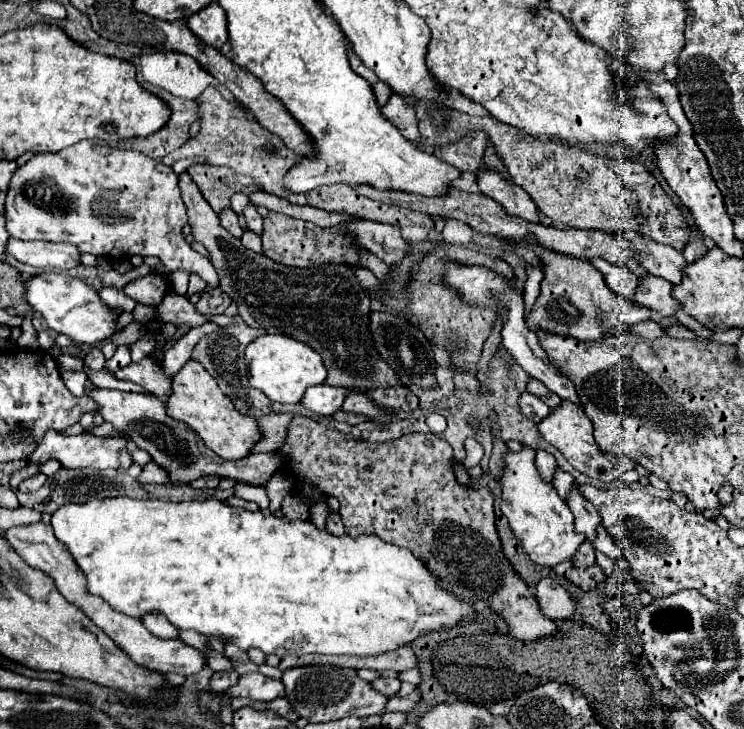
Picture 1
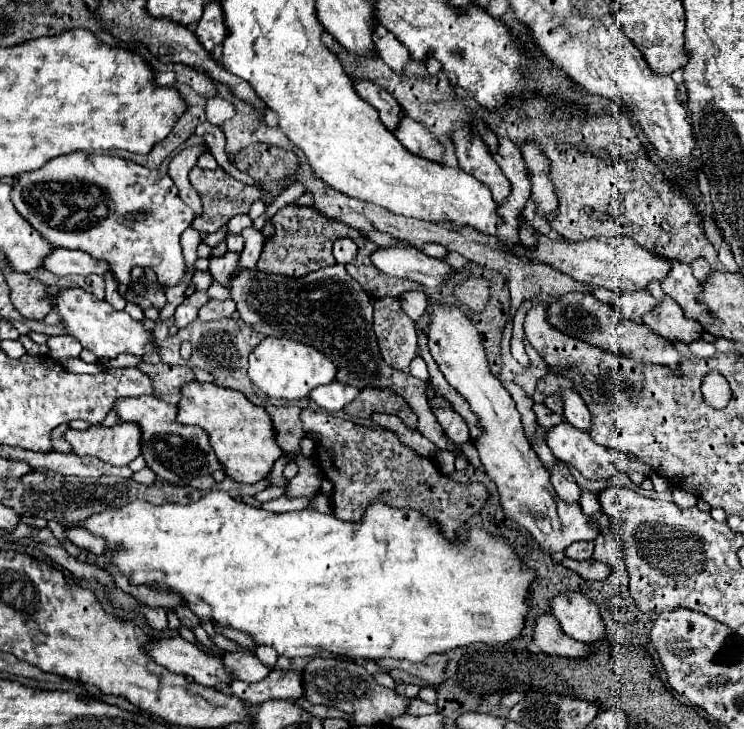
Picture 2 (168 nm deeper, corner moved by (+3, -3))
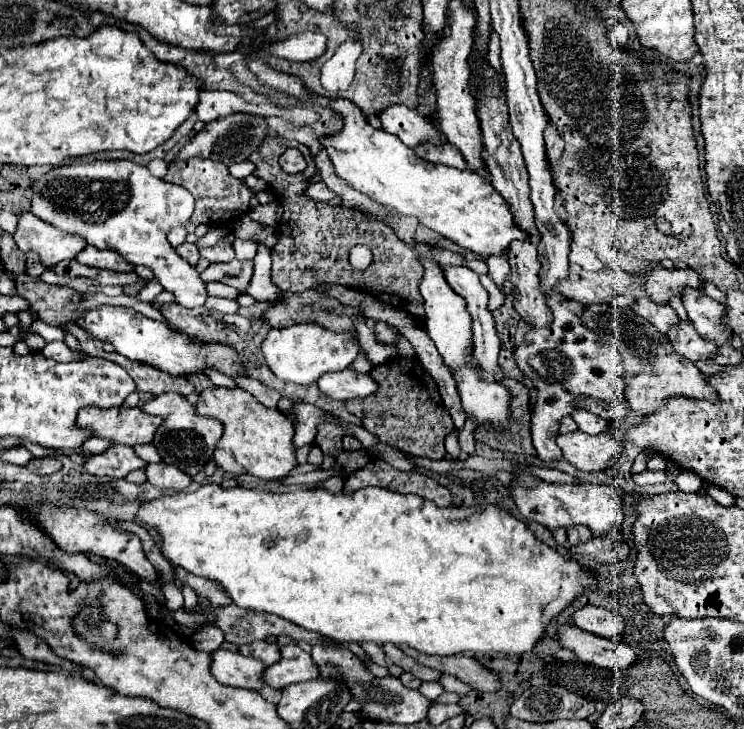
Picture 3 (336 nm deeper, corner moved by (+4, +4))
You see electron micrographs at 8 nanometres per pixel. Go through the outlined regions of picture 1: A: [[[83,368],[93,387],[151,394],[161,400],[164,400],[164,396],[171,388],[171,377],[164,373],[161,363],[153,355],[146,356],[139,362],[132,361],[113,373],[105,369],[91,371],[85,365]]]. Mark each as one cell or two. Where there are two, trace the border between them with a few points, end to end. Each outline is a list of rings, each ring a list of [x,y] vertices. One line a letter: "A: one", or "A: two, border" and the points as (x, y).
A: two, border (113, 373), (119, 379), (129, 380), (141, 385), (150, 393)

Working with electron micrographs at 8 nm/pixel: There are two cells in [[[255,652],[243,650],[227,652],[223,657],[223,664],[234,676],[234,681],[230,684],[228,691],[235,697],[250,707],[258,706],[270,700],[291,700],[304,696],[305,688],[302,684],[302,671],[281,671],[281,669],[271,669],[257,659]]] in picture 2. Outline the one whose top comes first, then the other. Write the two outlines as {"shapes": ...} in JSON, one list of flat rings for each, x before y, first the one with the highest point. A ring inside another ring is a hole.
{"shapes":[[[243,650,227,652,223,657,223,664,232,673,236,680,246,682,258,682,271,672,271,667,267,667,257,659,255,652]],[[272,669,262,681,246,682,236,680,230,684,229,693,250,707,258,706,270,700,291,700,304,696,305,688,302,684,302,671,281,671]]]}

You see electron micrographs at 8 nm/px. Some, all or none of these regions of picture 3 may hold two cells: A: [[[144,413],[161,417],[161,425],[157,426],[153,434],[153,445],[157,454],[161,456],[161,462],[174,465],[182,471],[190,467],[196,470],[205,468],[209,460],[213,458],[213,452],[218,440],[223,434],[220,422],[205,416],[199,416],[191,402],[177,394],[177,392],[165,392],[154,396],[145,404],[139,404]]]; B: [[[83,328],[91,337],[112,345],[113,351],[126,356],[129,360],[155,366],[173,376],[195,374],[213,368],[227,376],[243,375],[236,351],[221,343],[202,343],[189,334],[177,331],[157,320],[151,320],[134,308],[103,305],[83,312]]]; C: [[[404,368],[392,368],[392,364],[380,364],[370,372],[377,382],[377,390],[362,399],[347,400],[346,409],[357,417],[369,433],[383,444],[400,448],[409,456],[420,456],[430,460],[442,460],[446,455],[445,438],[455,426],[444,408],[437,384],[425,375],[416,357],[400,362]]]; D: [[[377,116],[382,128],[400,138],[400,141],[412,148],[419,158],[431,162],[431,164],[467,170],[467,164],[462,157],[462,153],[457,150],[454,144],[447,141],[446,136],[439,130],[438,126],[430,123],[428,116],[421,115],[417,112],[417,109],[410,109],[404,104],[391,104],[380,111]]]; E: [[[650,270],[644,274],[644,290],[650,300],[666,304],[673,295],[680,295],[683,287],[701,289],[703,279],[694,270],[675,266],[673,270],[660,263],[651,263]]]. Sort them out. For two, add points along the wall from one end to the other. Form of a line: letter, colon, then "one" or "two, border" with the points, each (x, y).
A: one
B: one
C: one
D: two, border (447, 141), (423, 141), (417, 143), (412, 148)
E: one

